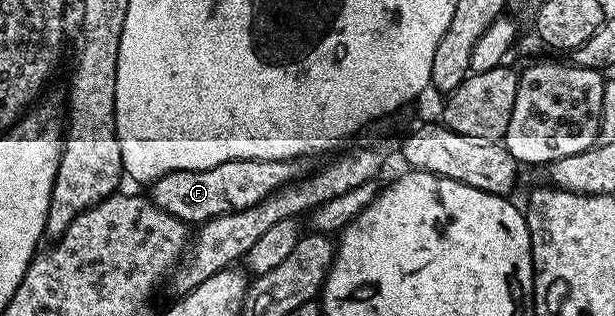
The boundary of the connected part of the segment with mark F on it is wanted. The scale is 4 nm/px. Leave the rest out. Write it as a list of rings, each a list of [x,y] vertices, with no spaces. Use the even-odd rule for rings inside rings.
[[[241,159],[229,163],[217,163],[217,167],[201,171],[173,171],[150,182],[149,196],[153,204],[161,207],[161,211],[169,211],[169,215],[188,223],[202,223],[214,217],[229,215],[233,211],[245,211],[261,203],[279,189],[284,189],[291,182],[300,180],[305,173],[303,164],[304,162],[299,159],[290,161]]]

